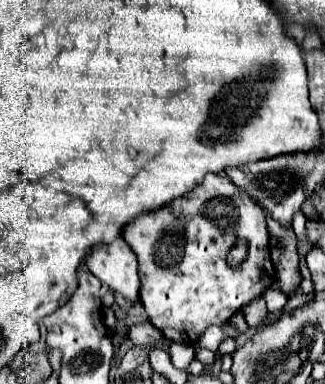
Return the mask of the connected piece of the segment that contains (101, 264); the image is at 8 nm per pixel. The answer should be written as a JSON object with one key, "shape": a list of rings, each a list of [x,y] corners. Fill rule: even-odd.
{"shape":[[[122,237],[114,239],[112,243],[92,247],[84,263],[112,291],[124,295],[130,303],[138,301],[138,261]]]}

